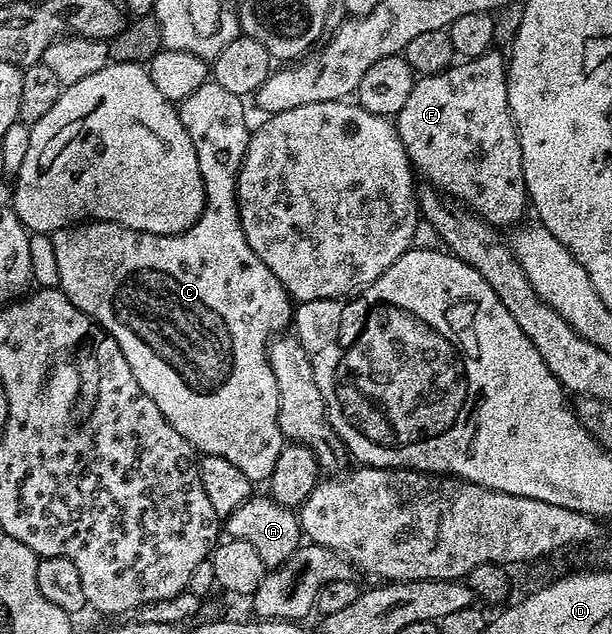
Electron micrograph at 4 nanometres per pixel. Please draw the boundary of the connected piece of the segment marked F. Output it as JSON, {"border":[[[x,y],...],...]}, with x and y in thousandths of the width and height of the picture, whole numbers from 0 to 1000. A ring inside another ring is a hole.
{"border":[[[796,82],[783,91],[750,96],[716,117],[685,121],[667,158],[660,158],[660,170],[654,170],[647,181],[647,203],[663,244],[670,248],[672,263],[688,279],[691,274],[696,279],[691,282],[701,292],[724,308],[737,306],[743,320],[760,322],[781,342],[822,360],[838,358],[848,349],[845,344],[863,331],[863,308],[846,205],[840,200],[840,185],[833,180],[830,164],[830,98],[822,87],[819,91],[807,84]]]}

